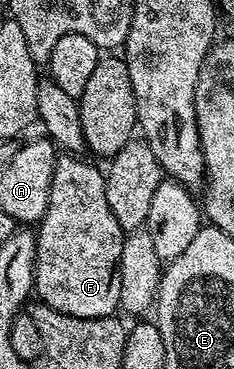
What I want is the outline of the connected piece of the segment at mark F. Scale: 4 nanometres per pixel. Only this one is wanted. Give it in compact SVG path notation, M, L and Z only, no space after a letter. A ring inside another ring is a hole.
M61 156L55 164L47 212L35 230L37 263L33 265L33 285L36 297L41 297L38 299L44 305L55 308L67 316L107 318L121 305L117 265L123 252L126 231L122 230L119 220L115 220L111 204L107 204L105 174L83 159L81 156Z

